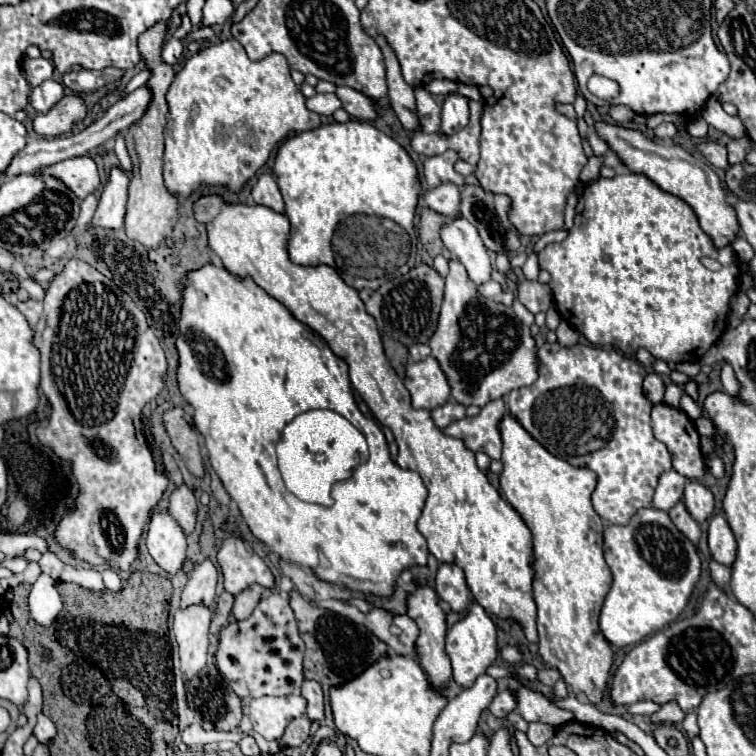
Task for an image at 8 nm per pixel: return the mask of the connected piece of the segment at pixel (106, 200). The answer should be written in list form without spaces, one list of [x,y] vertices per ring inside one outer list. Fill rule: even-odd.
[[[113,166],[109,170],[109,180],[103,186],[97,212],[93,216],[93,224],[101,228],[121,228],[127,206],[127,188],[129,188],[129,172],[121,166]]]

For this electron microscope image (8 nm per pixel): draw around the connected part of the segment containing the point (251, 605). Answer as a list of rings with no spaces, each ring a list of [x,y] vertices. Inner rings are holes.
[[[251,584],[241,594],[237,594],[235,596],[235,604],[233,604],[233,616],[237,620],[249,618],[251,612],[255,610],[257,602],[261,600],[261,594],[263,594],[263,586],[259,586],[259,584]]]

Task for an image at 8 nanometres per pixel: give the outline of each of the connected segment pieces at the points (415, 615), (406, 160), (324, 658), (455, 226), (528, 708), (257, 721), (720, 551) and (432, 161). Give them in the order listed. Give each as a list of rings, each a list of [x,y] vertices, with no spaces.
[[[419,580],[419,586],[411,594],[407,594],[407,616],[413,618],[419,626],[419,636],[415,640],[415,654],[417,654],[417,660],[421,664],[423,672],[427,674],[433,688],[445,690],[449,686],[449,680],[451,680],[451,662],[445,654],[447,616],[445,616],[443,608],[439,606],[439,598],[429,582]]]
[[[349,120],[345,124],[331,122],[315,130],[293,134],[279,146],[273,170],[283,194],[285,214],[291,220],[291,262],[303,266],[333,266],[337,274],[357,290],[377,290],[391,276],[405,274],[415,266],[417,234],[413,218],[421,194],[417,168],[403,146],[373,124],[359,120]]]
[[[297,590],[289,592],[289,604],[299,622],[299,634],[307,646],[305,660],[303,660],[305,678],[321,684],[321,688],[325,692],[325,702],[329,702],[329,686],[351,680],[355,674],[359,674],[361,670],[371,666],[371,662],[375,662],[387,654],[387,644],[383,640],[379,640],[363,624],[351,622],[345,616],[331,614],[327,610],[313,606]]]
[[[461,214],[449,218],[441,228],[441,240],[447,250],[463,262],[473,282],[483,284],[491,278],[489,254],[479,238],[479,232],[475,226],[471,226],[469,220],[465,220]]]
[[[519,686],[515,690],[515,700],[517,700],[519,714],[527,722],[545,722],[551,726],[561,726],[561,724],[573,720],[571,712],[555,706],[541,692],[537,692],[529,686]]]
[[[299,694],[289,696],[263,696],[255,698],[249,704],[249,718],[253,730],[259,732],[265,740],[281,740],[287,724],[295,718],[301,718],[307,712],[307,700]]]
[[[715,516],[709,520],[709,552],[711,558],[727,568],[733,566],[735,562],[735,552],[737,552],[737,544],[735,544],[735,536],[727,524],[727,520],[723,516]]]
[[[439,154],[439,156],[429,156],[425,162],[423,162],[423,176],[425,176],[425,182],[429,188],[433,186],[439,186],[439,182],[453,182],[457,186],[463,186],[463,176],[459,176],[455,170],[453,170],[453,164],[455,164],[457,156],[445,156],[445,154]]]

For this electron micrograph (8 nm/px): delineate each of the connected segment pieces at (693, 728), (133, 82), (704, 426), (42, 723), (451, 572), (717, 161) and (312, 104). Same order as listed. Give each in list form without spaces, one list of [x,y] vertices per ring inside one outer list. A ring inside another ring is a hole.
[[[689,712],[683,720],[683,730],[687,734],[689,740],[693,740],[697,734],[699,734],[699,728],[697,728],[697,714],[695,712]]]
[[[141,70],[139,74],[135,74],[129,82],[127,82],[127,86],[125,86],[125,90],[123,90],[123,96],[127,96],[129,92],[133,92],[133,90],[137,90],[137,88],[141,88],[145,82],[147,82],[147,70]]]
[[[697,418],[695,420],[695,426],[697,426],[697,432],[701,434],[701,436],[707,436],[707,438],[713,438],[713,434],[715,434],[715,426],[713,426],[713,422],[709,420],[709,418]]]
[[[39,714],[37,724],[35,724],[35,728],[33,728],[33,734],[37,736],[37,740],[39,740],[41,744],[47,744],[47,742],[51,742],[51,740],[55,738],[55,732],[57,732],[55,724],[53,724],[47,716]]]
[[[441,564],[435,576],[435,590],[453,612],[465,612],[471,602],[471,592],[465,582],[465,574],[455,564]]]
[[[703,142],[703,144],[699,146],[699,150],[705,154],[705,158],[707,158],[707,162],[709,162],[711,166],[721,168],[721,170],[731,168],[731,164],[727,162],[727,148],[725,148],[725,146],[721,146],[721,144],[717,144],[717,142]]]
[[[315,94],[313,98],[307,100],[307,108],[317,114],[333,116],[335,110],[341,108],[341,100],[335,94]]]

